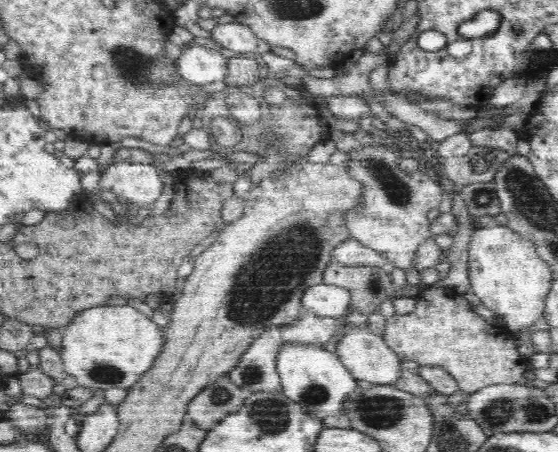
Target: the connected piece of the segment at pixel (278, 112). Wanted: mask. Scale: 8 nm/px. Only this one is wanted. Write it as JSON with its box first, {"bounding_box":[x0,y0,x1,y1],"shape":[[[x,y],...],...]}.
{"bounding_box":[210,83,331,186],"shape":[[[287,83],[287,94],[284,95],[284,100],[278,105],[267,106],[261,108],[261,118],[255,124],[247,125],[239,120],[235,120],[230,114],[225,116],[231,123],[243,133],[241,142],[228,148],[221,146],[215,141],[212,134],[210,137],[210,150],[213,153],[220,154],[221,156],[236,153],[247,152],[253,155],[259,155],[261,160],[253,166],[243,166],[239,168],[239,174],[242,172],[251,179],[253,186],[257,185],[259,181],[265,177],[274,178],[279,176],[283,170],[289,170],[292,166],[298,166],[308,163],[305,157],[316,144],[330,140],[331,130],[327,127],[321,127],[319,124],[318,108],[309,102],[305,102],[301,98],[301,89],[294,86],[294,83]]]}

